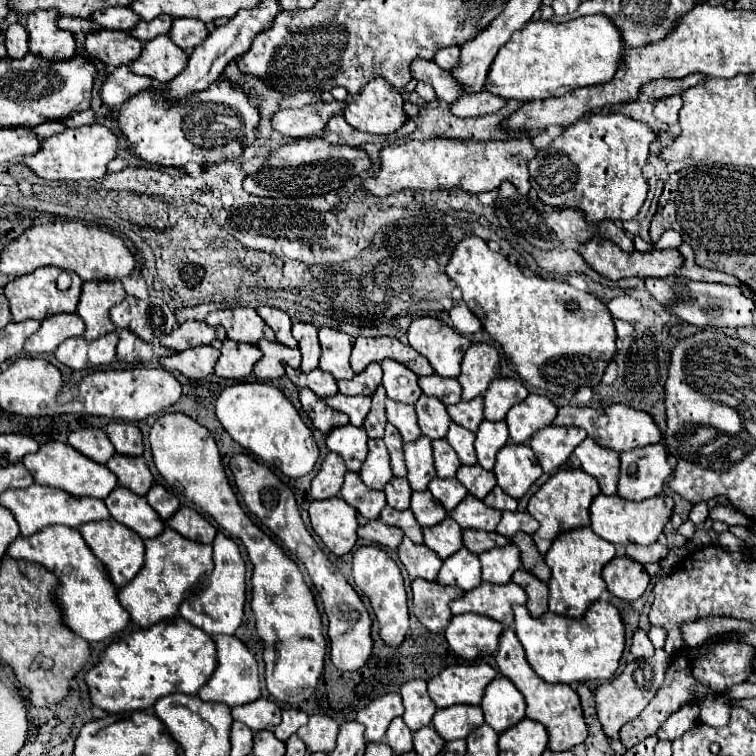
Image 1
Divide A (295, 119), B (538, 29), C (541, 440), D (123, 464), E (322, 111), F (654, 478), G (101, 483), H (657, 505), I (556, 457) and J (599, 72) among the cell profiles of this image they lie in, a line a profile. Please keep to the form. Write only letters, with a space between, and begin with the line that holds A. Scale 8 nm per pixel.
A E
B J
C I
D
F
G
H

